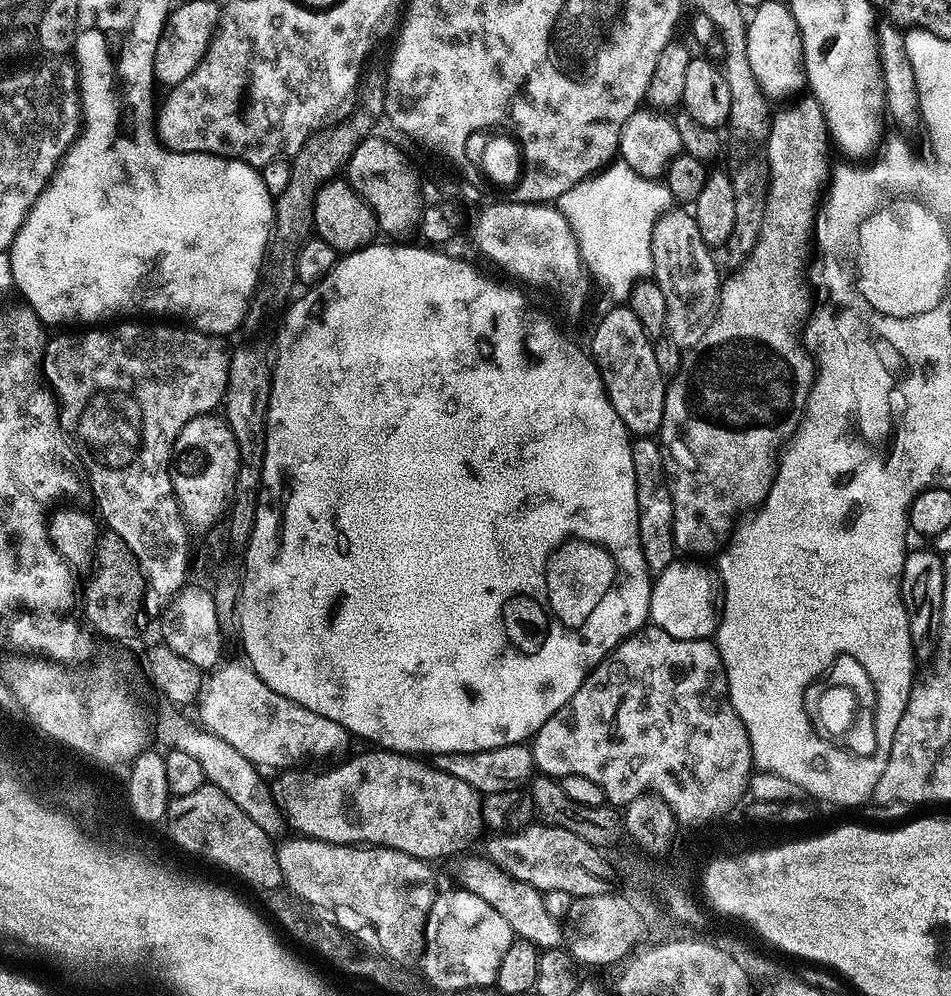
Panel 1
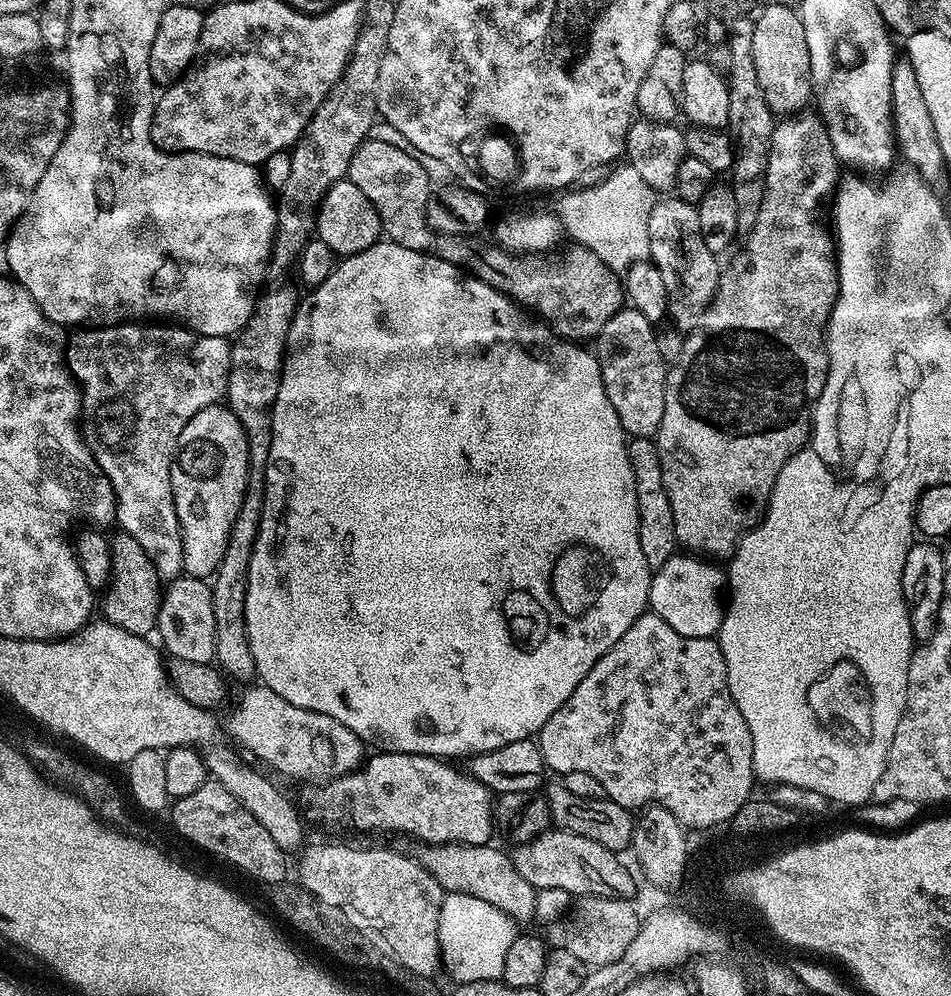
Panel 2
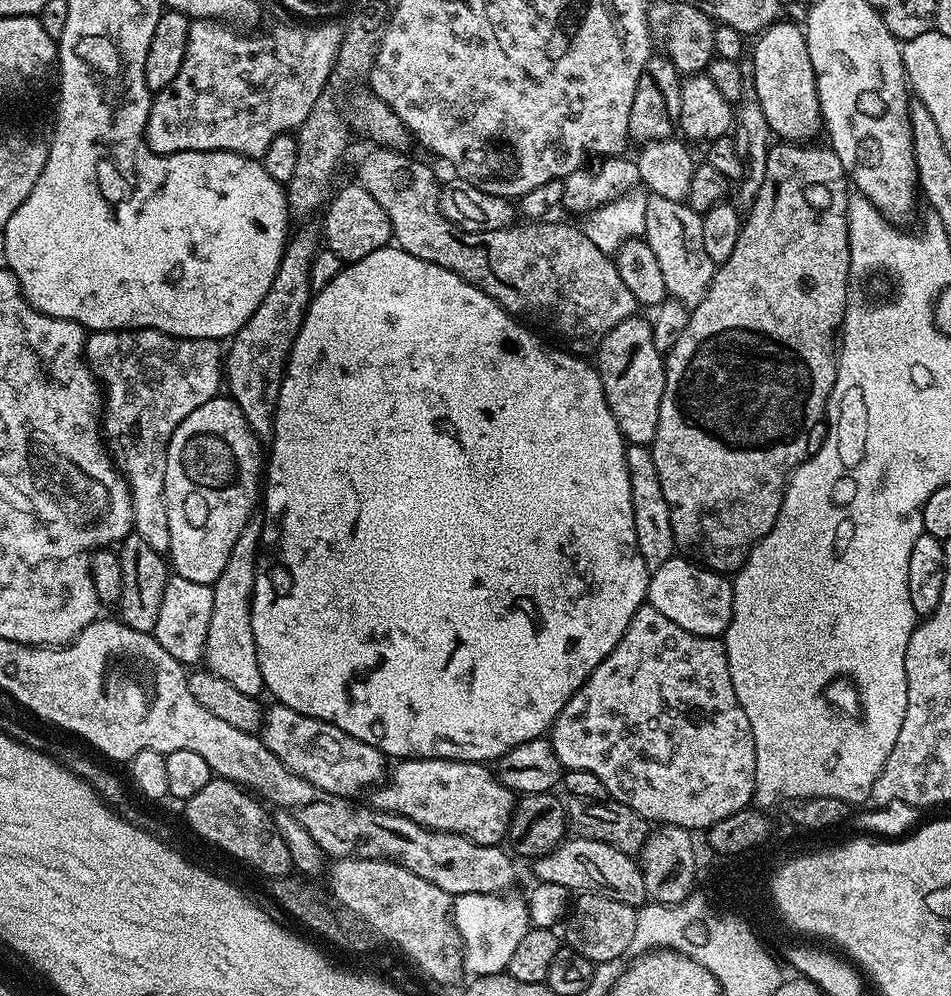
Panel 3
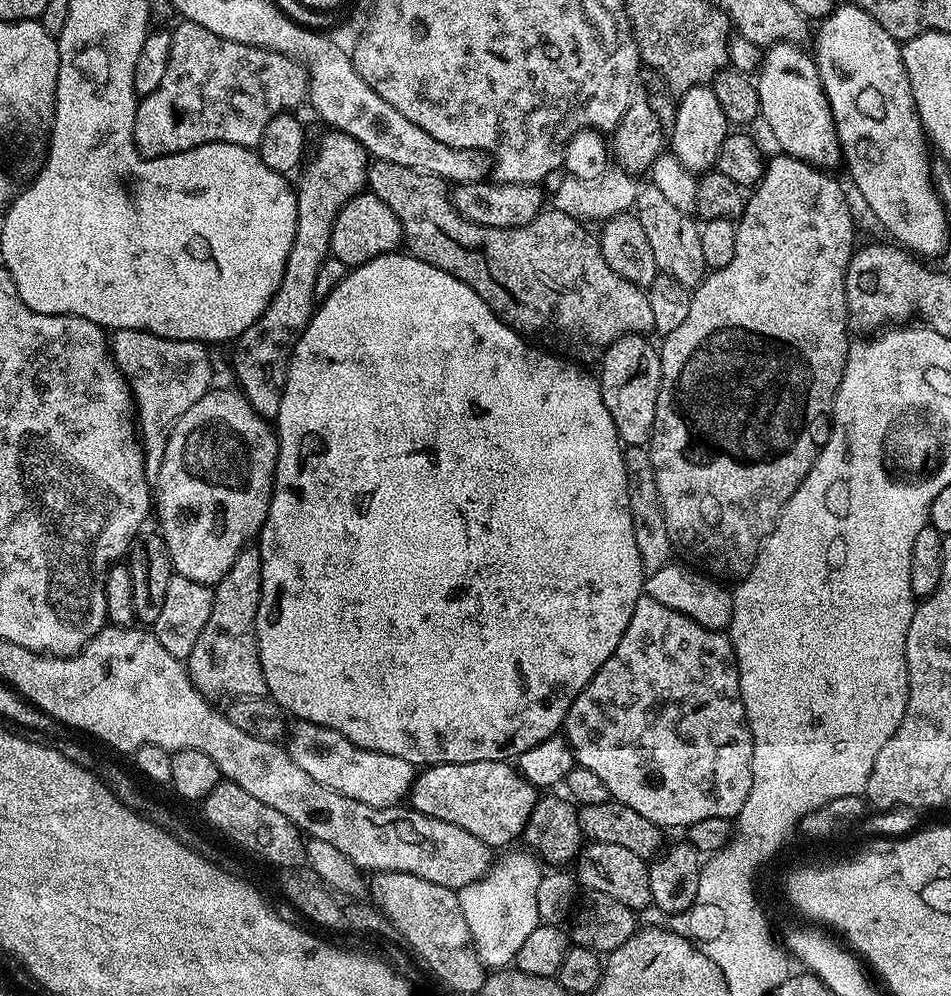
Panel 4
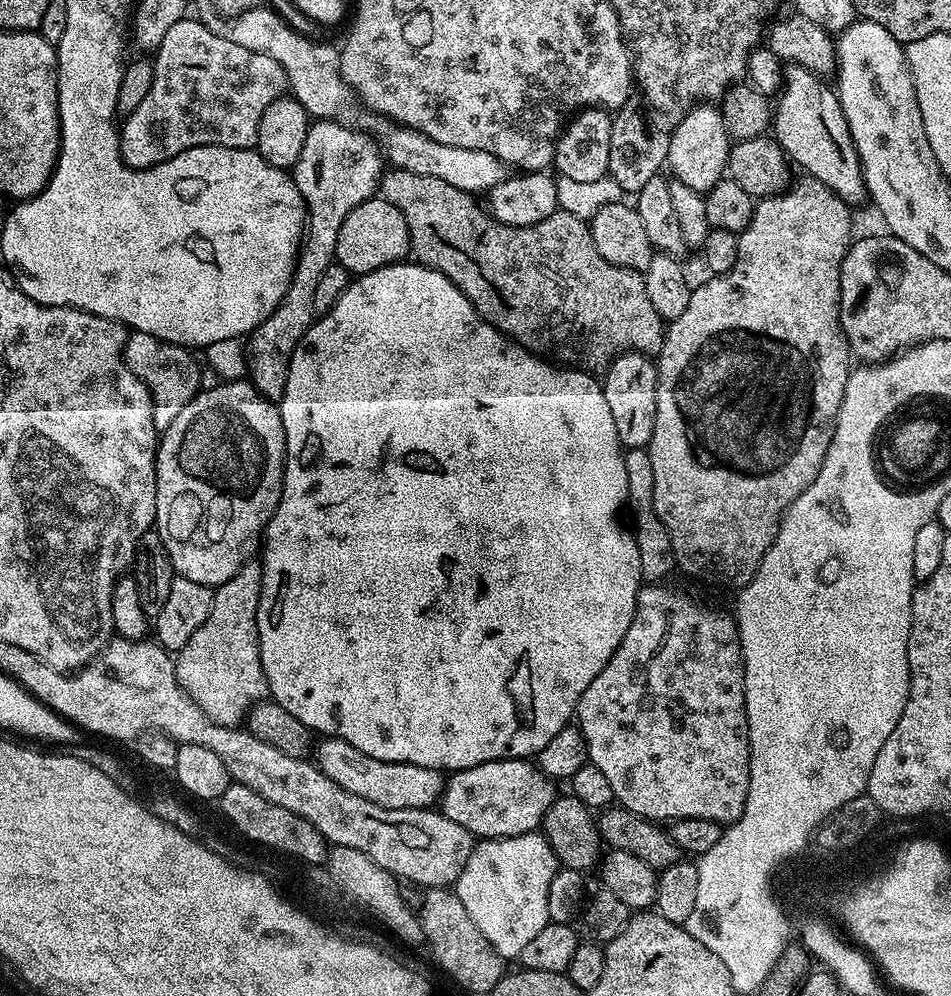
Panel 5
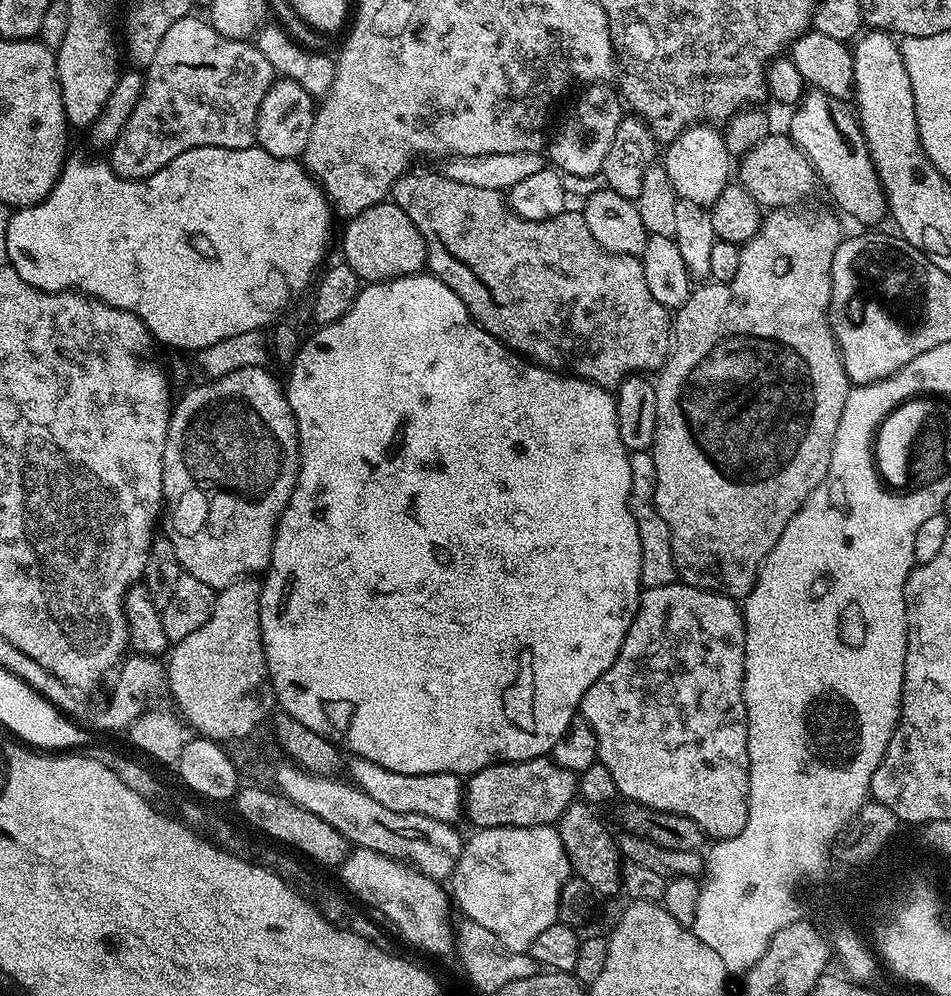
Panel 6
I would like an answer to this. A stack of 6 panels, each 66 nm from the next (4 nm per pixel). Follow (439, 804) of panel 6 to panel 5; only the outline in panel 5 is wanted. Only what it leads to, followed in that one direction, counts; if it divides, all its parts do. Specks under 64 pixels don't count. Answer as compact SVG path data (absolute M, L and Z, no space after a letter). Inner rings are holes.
M324 736L317 740L320 741L314 744L314 763L322 774L330 778L330 782L338 782L342 790L350 790L350 794L358 794L358 798L374 802L374 806L382 806L386 810L432 808L444 790L445 777L433 768L402 762L382 762L378 758L370 758L370 754L362 754L362 750L336 736Z

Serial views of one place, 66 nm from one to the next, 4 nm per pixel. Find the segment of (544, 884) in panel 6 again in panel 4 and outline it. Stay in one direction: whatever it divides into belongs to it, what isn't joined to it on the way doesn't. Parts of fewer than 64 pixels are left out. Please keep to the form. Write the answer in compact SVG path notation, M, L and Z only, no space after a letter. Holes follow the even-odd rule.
M509 851L504 854L509 856L504 856L501 860L499 857L482 879L458 892L476 957L488 970L507 969L515 961L522 942L526 942L526 937L541 923L537 893L542 864L531 851L523 851Z

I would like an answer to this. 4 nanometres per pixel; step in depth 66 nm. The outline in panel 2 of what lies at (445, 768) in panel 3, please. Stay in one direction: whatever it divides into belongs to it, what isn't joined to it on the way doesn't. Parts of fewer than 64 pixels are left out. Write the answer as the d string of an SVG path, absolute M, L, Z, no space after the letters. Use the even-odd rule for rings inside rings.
M377 751L369 755L364 763L354 771L348 772L345 776L339 776L336 780L329 780L321 783L308 796L308 812L320 824L341 824L344 828L353 828L356 832L405 832L408 836L413 836L424 846L434 844L488 844L491 841L492 828L494 829L494 794L482 782L478 782L467 771L459 772L456 768L451 768L451 763L435 756L419 756L418 754L406 754L405 752L385 752Z

